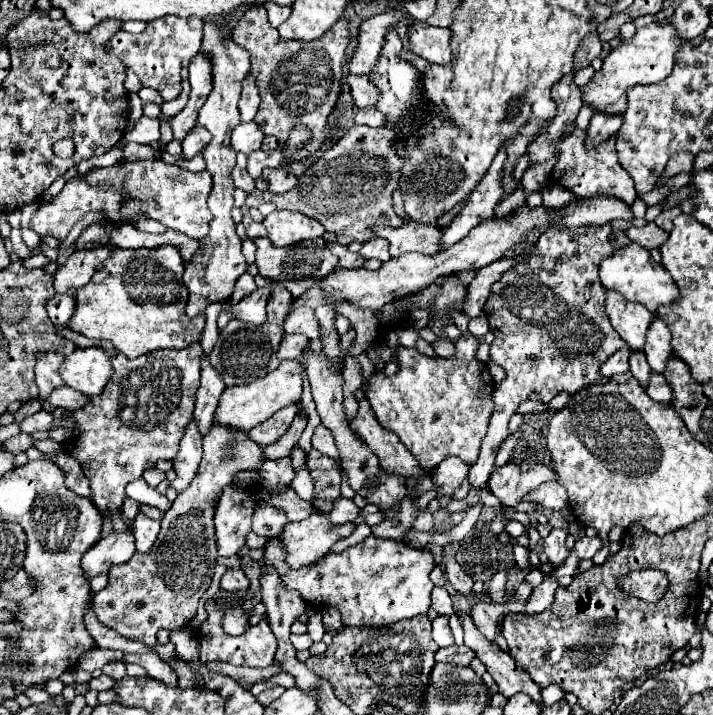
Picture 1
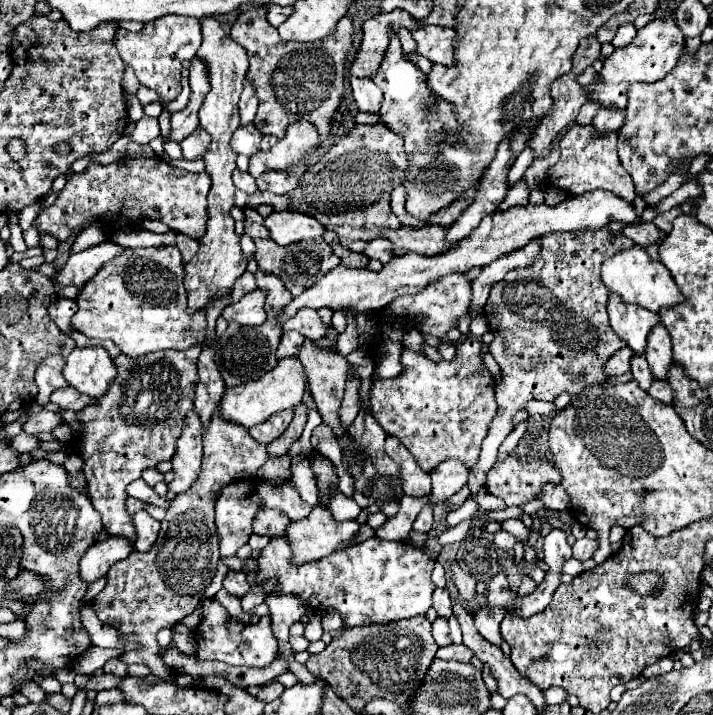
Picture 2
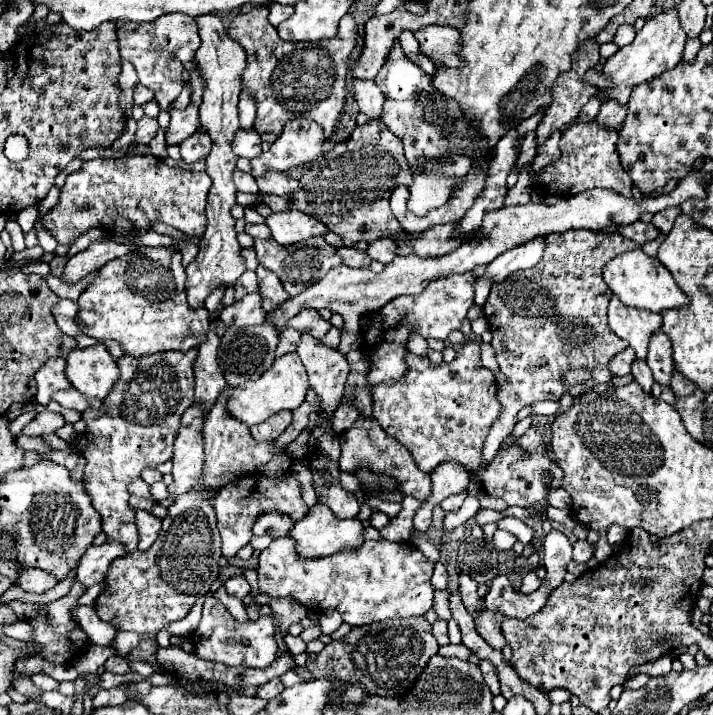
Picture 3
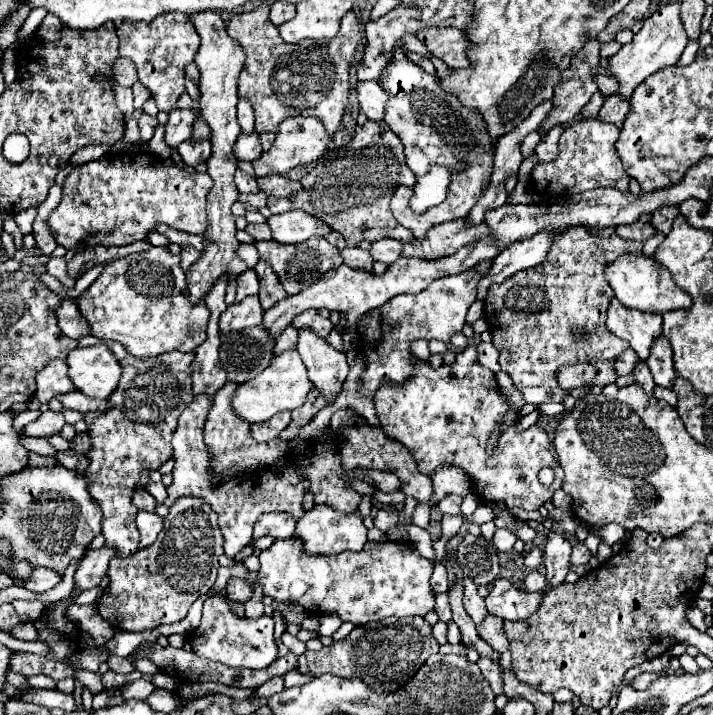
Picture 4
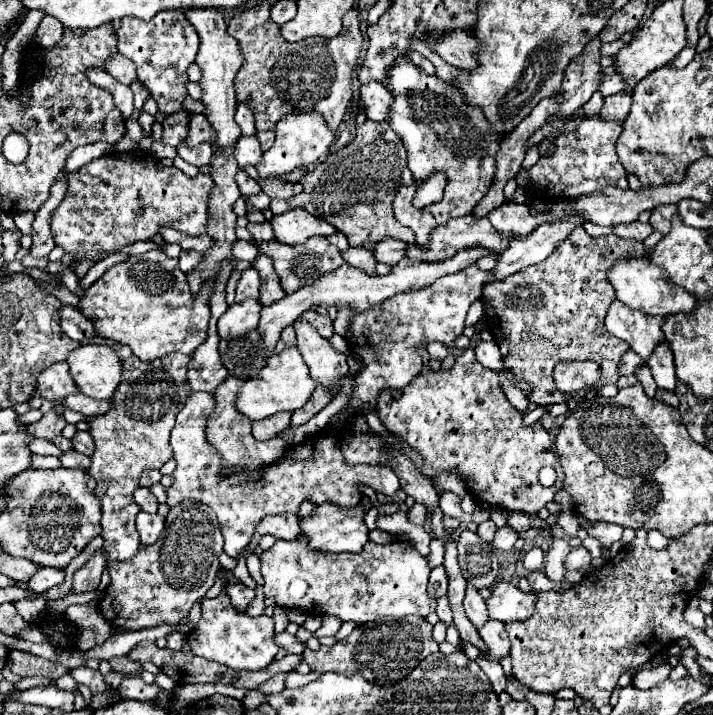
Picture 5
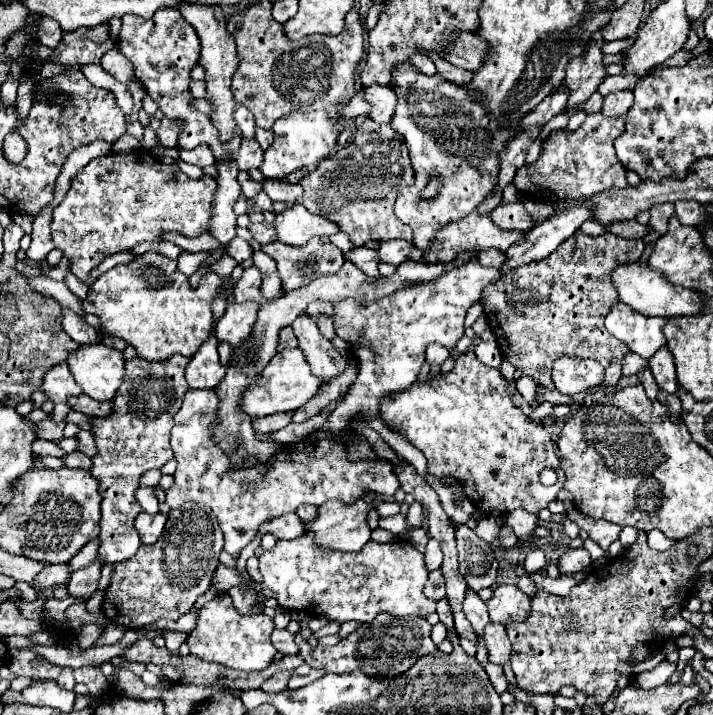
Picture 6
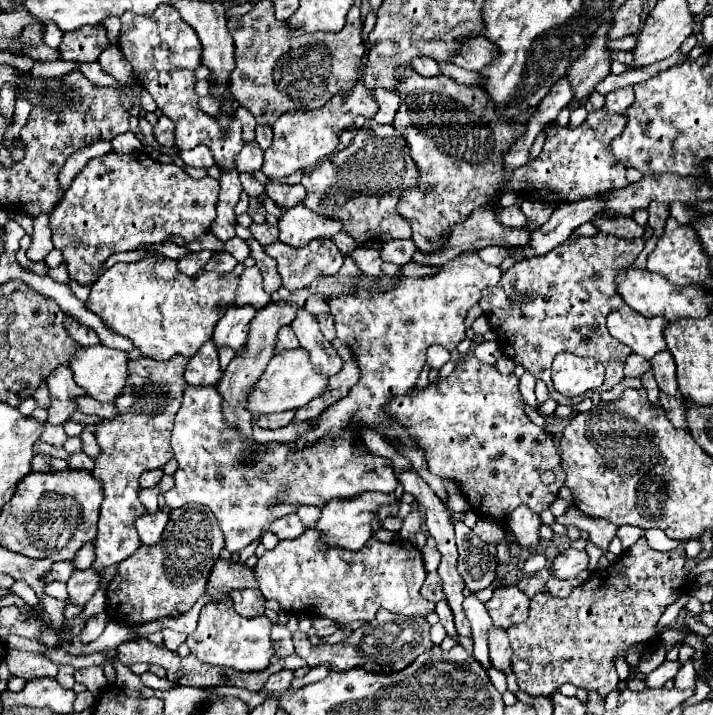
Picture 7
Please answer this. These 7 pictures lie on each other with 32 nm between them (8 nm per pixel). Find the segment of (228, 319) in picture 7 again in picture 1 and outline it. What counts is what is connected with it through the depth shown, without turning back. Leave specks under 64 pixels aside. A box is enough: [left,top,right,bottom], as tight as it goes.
[228,288,268,324]

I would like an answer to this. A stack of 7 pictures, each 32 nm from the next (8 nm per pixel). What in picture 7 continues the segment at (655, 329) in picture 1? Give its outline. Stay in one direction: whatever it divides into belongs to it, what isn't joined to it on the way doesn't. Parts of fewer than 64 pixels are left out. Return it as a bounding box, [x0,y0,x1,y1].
[650,350,678,396]

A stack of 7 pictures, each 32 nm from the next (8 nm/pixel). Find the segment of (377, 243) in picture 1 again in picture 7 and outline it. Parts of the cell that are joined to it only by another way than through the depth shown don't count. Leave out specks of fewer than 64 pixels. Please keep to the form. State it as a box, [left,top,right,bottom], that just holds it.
[382,240,416,266]

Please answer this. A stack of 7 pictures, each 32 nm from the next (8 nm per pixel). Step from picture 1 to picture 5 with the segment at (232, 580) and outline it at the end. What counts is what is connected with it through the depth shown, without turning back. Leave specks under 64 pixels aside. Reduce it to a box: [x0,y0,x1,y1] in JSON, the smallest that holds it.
[226,584,254,614]

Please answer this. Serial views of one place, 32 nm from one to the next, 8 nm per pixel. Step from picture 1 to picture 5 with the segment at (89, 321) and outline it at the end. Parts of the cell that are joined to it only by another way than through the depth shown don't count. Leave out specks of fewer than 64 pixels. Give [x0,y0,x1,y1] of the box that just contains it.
[80,250,216,360]

